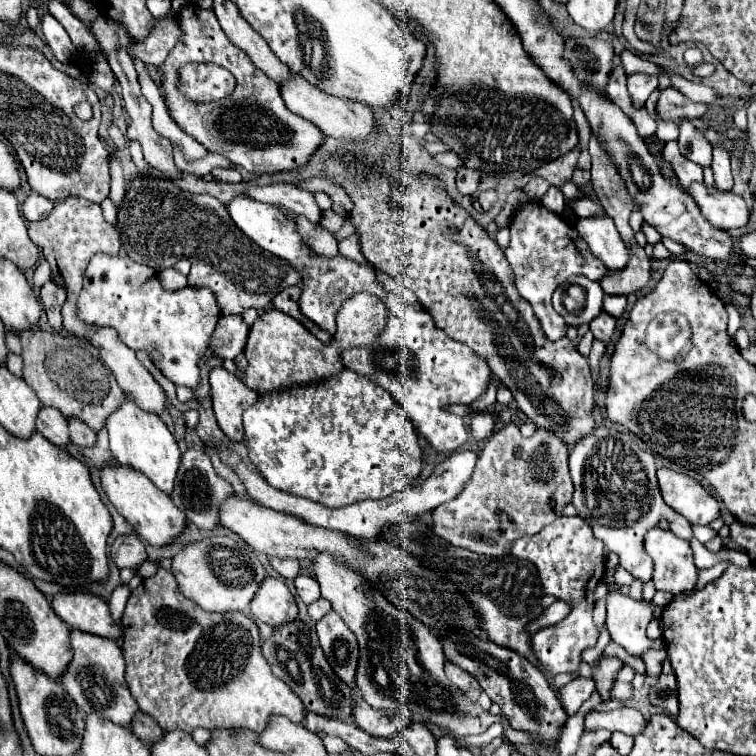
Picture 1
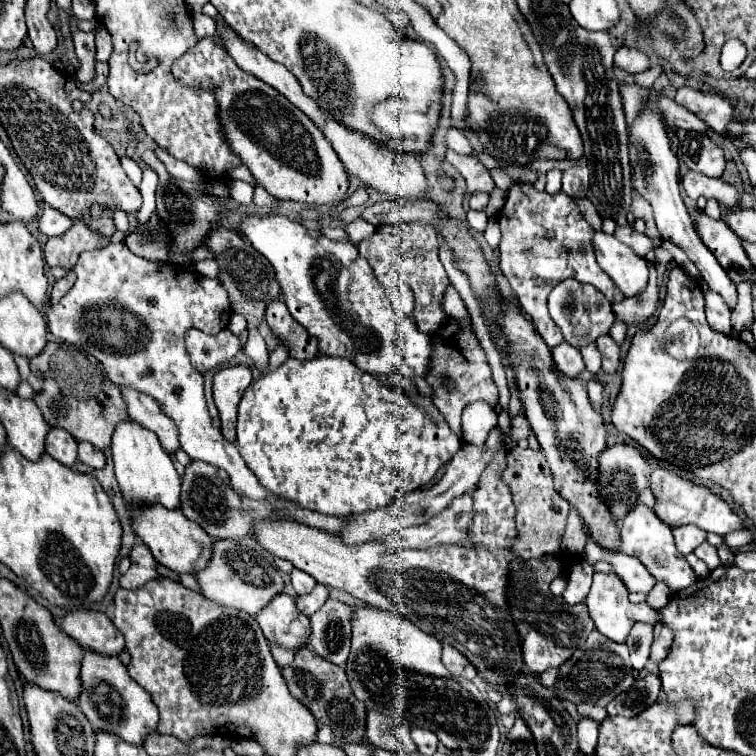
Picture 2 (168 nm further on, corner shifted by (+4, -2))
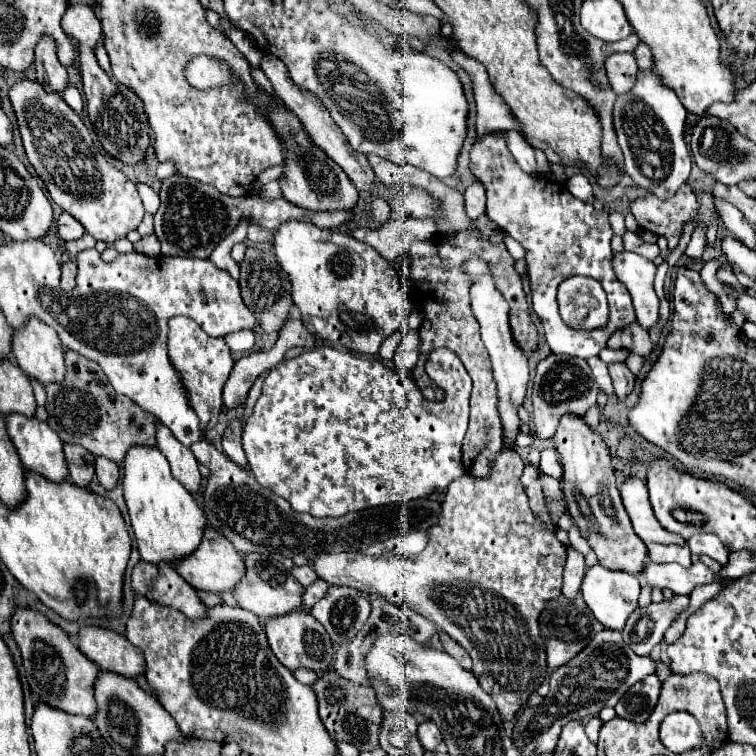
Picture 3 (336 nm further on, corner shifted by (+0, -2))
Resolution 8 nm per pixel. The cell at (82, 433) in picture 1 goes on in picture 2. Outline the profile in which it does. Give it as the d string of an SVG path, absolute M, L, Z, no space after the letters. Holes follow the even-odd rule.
M79 441L77 445L79 445L79 455L77 455L79 461L83 461L83 463L87 463L89 467L95 467L95 469L101 469L101 467L105 465L105 455L103 455L101 449L93 447L93 445L87 443L87 441Z

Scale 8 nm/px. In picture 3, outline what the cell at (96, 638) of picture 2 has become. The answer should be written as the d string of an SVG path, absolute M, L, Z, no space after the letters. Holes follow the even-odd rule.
M83 627L79 631L79 649L99 665L101 671L111 671L129 679L145 675L145 657L123 635L103 627Z

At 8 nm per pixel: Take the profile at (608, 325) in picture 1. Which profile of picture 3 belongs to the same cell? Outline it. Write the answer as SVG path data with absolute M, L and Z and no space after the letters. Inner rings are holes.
M611 363L609 365L611 371L611 379L613 379L613 387L615 387L615 395L619 401L623 401L635 387L635 377L633 373L627 369L625 363Z

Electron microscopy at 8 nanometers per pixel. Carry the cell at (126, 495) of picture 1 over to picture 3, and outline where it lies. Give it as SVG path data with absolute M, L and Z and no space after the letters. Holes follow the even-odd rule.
M207 529L205 535L203 535L201 545L193 551L193 555L189 555L187 559L181 559L179 563L175 563L175 571L199 591L223 593L223 591L233 591L235 585L243 579L245 561L243 561L243 555L233 547L233 543L229 539L225 539L215 529Z

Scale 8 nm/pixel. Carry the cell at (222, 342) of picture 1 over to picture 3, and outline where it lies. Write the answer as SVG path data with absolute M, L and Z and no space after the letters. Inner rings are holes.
M173 317L169 319L169 339L167 339L167 349L169 349L169 359L171 365L175 367L183 389L187 391L189 405L199 417L199 427L205 433L207 429L213 429L219 417L219 411L223 407L223 385L233 369L233 359L229 355L229 347L225 345L223 337L209 337L193 319L189 317Z

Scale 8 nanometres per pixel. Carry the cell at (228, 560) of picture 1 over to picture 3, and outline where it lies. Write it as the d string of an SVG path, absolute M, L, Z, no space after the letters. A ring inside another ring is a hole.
M251 553L245 557L245 563L247 563L247 575L243 577L243 583L239 583L239 587L235 587L235 591L233 591L243 609L247 609L263 619L283 617L283 615L289 615L297 609L305 611L305 605L303 605L305 589L291 575L289 569L291 569L293 561L289 557Z

